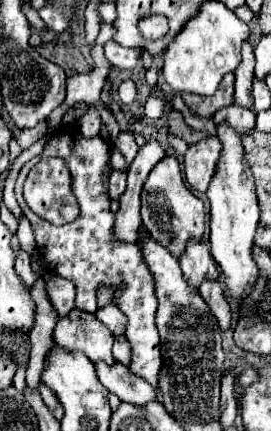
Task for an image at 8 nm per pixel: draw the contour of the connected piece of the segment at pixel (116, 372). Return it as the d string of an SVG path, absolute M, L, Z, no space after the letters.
M106 362L94 364L96 376L112 394L116 394L122 402L130 402L134 406L144 406L150 400L158 400L156 390L142 378L130 374L130 370L122 364L108 366Z

